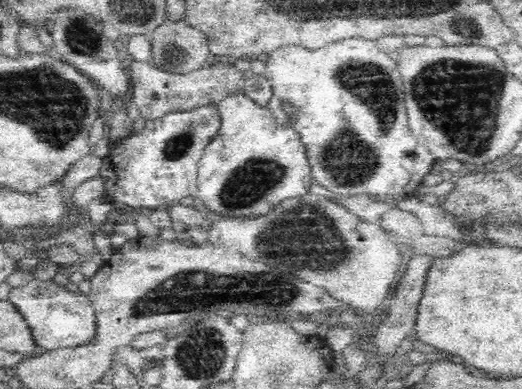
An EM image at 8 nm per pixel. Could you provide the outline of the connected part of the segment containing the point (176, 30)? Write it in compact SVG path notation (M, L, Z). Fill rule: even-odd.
M182 18L180 20L166 20L156 31L150 35L152 42L151 64L159 68L168 64L168 42L174 50L182 52L182 62L172 64L170 68L162 68L165 72L174 74L186 74L200 70L207 65L211 57L208 38L195 26L188 24Z

